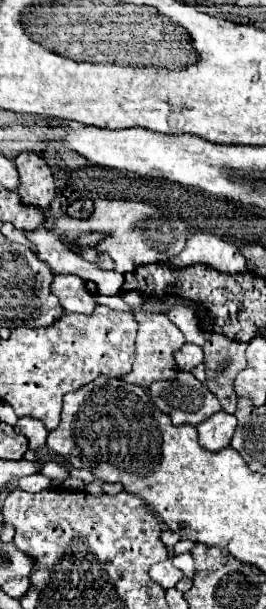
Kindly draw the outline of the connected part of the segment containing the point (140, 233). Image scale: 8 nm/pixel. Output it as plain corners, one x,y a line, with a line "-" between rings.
57,198
51,202
49,212
53,216
57,216
53,234
57,238
61,238
67,246
71,246
71,242
83,234
91,234
91,232
105,234
107,238
97,248
89,248
87,252
85,252
85,248
77,248
77,254
89,262
97,262
97,254
107,252
111,256
111,260
115,262
113,270
121,272
121,274
133,272
133,268
137,268
137,264
157,264
157,262
167,262
171,256
177,256
185,248
185,240
187,240
187,232
189,232
185,222
165,218
151,204
131,202
131,200
95,200
95,214
87,220
75,220
75,218
61,214
61,204
57,202

